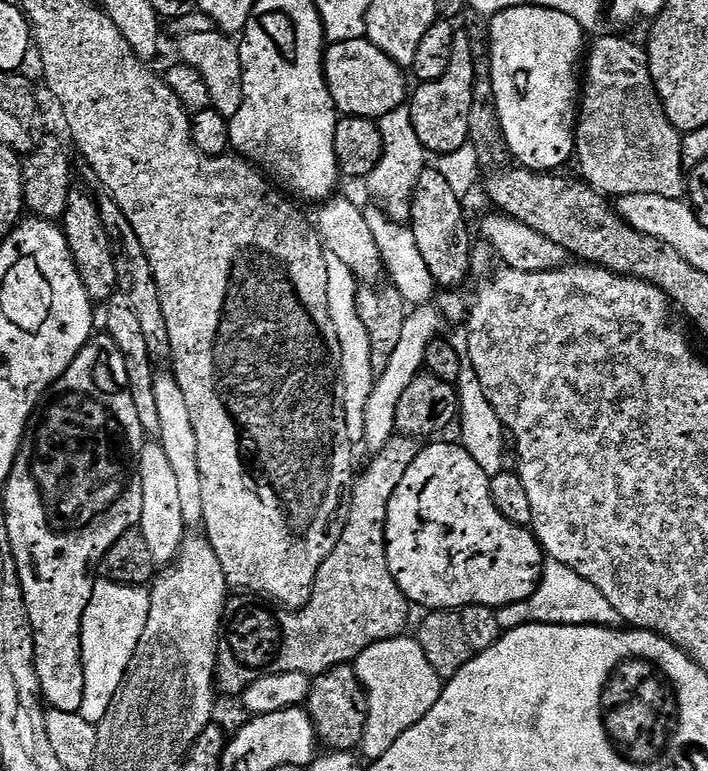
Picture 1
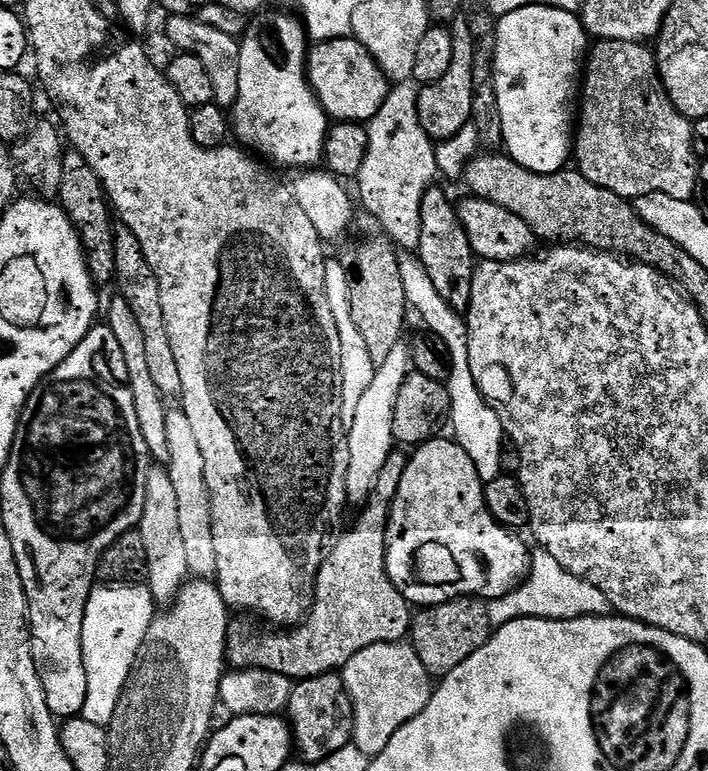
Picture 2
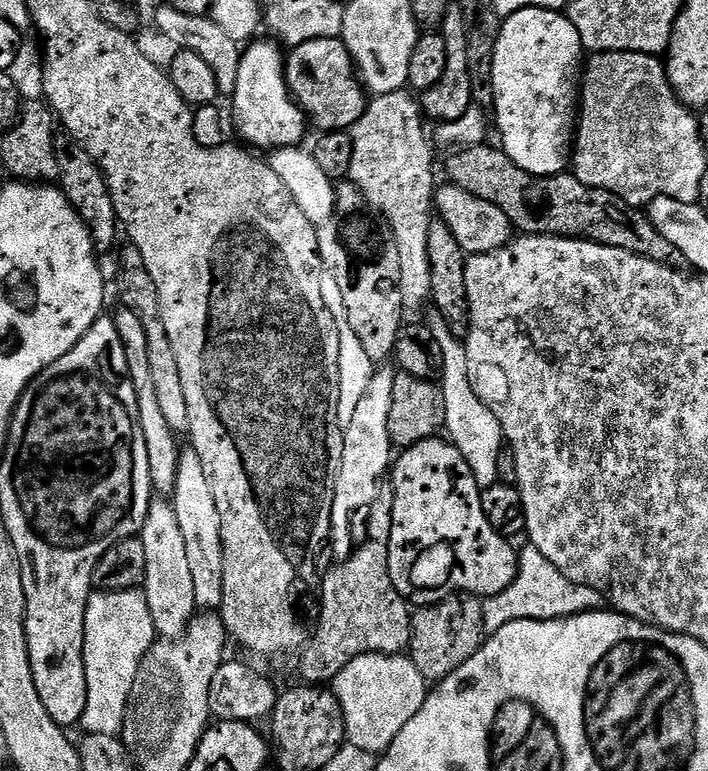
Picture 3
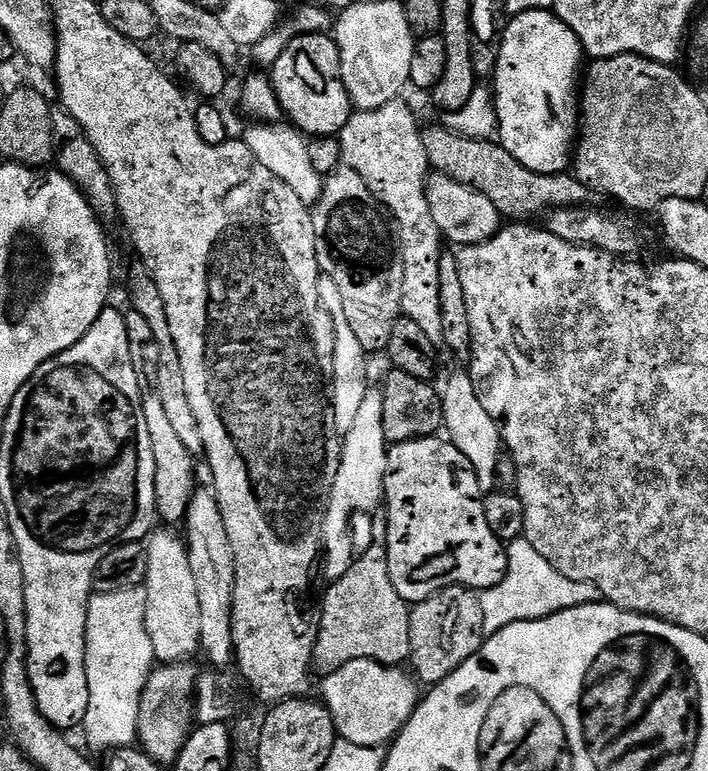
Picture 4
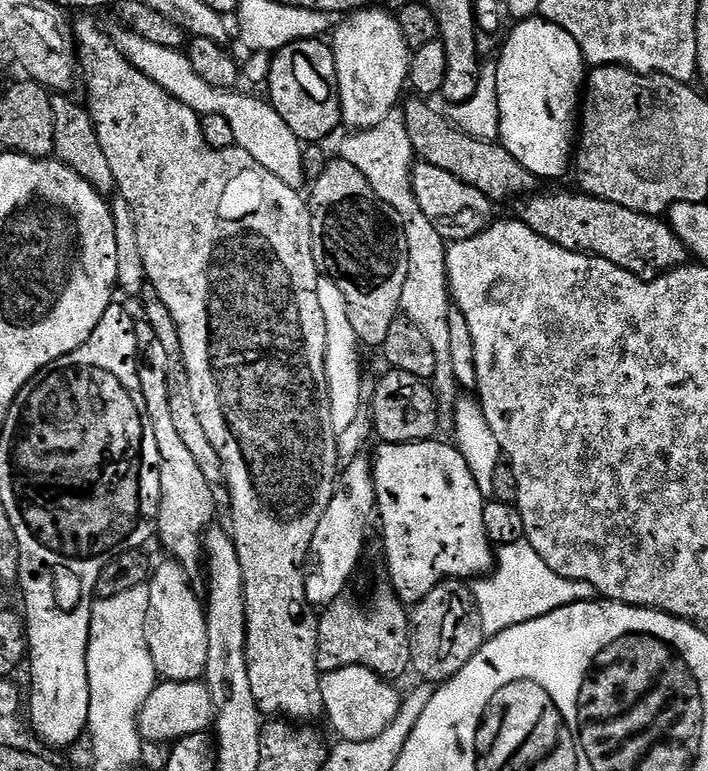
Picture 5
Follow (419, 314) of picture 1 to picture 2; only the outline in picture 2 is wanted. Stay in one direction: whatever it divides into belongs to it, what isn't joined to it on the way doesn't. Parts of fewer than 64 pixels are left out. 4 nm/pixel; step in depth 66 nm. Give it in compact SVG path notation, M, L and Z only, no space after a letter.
M401 342L398 346L394 346L393 352L386 357L386 362L376 366L374 379L358 402L354 422L347 425L350 462L346 470L346 494L349 505L367 504L369 496L376 489L378 474L382 474L382 466L386 466L386 458L390 458L394 450L392 431L394 430L394 406L398 406L398 390L402 390L402 382L406 382L408 373L411 371L413 371L411 347Z

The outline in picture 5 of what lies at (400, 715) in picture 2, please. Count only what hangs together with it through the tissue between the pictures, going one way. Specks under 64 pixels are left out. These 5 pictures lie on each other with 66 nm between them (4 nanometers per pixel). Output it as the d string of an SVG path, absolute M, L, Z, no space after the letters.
M346 666L321 675L324 716L332 723L341 741L353 740L357 744L363 740L373 740L382 734L382 730L386 730L386 726L390 726L390 722L396 720L400 715L402 696L396 693L392 684L395 683L362 666Z

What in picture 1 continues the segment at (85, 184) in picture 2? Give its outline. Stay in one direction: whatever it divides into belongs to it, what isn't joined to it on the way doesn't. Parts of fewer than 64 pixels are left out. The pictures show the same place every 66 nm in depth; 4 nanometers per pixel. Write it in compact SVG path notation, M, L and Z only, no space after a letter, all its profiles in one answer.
M73 186L66 198L66 210L62 217L64 237L70 246L72 261L76 264L78 274L82 278L82 286L86 286L86 294L93 305L103 305L112 293L117 291L118 273L114 271L114 254L110 246L110 234L106 234L106 226L102 224L100 206L97 197L91 196L84 186Z

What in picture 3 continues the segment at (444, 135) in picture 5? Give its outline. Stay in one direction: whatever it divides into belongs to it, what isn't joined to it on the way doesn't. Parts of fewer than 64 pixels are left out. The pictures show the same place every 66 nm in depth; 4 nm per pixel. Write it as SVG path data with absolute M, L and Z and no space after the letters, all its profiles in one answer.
M487 143L475 146L464 146L448 160L448 177L451 183L457 184L462 190L474 194L478 198L486 198L486 202L494 202L506 218L510 218L513 229L533 236L567 236L569 238L583 238L592 240L595 244L605 244L633 252L639 256L649 256L659 264L669 264L672 268L683 269L686 261L682 250L669 242L664 235L649 222L647 215L641 209L635 208L630 202L618 198L618 194L610 194L610 190L588 188L578 182L575 174L561 174L559 176L535 176L522 170L505 154L503 147L488 148Z

